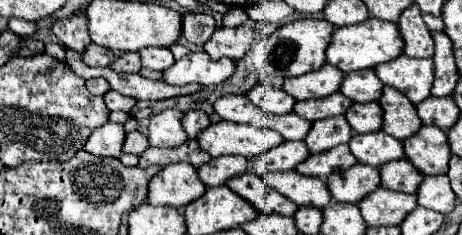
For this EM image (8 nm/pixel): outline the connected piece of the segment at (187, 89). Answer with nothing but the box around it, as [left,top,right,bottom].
[65,48,203,100]

